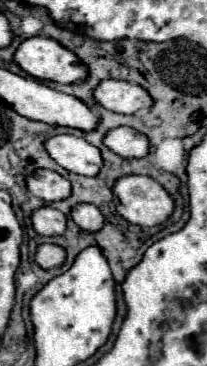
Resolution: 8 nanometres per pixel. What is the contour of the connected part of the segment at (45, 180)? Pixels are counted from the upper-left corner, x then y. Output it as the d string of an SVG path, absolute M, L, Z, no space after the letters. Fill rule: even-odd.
M36 170L28 176L28 190L44 202L66 200L72 194L70 182L54 170Z

